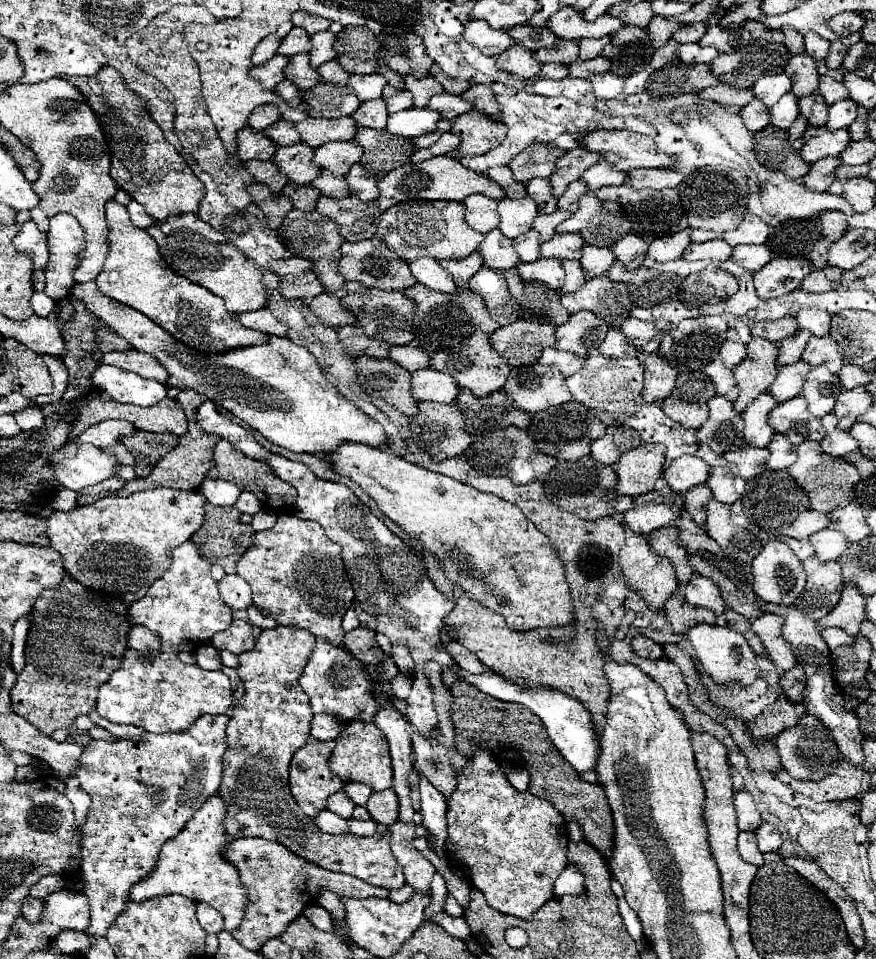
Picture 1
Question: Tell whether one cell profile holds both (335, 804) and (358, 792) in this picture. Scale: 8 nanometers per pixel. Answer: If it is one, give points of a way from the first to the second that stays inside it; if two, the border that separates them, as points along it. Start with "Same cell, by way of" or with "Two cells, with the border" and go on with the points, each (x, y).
Two cells, with the border (343, 790), (346, 791), (348, 797), (357, 806)

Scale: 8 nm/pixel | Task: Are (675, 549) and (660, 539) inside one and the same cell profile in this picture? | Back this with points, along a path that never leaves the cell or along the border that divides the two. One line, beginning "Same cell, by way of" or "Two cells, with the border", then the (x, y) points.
Same cell, by way of (668, 544)

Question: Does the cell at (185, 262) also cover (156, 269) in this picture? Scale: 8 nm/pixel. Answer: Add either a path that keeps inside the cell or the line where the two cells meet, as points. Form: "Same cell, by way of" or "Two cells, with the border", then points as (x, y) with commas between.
Two cells, with the border (148, 230), (148, 233), (158, 243), (162, 257), (178, 275), (186, 277), (186, 279), (196, 283), (196, 285), (205, 287), (224, 301)

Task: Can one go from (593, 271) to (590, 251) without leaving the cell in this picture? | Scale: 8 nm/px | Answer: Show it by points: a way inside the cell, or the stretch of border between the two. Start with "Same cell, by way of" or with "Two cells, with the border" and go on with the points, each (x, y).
Same cell, by way of (591, 261)

